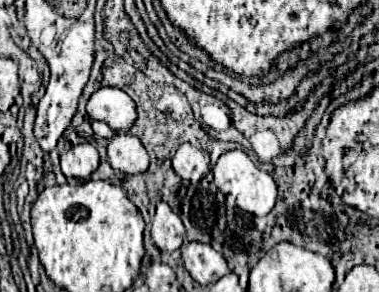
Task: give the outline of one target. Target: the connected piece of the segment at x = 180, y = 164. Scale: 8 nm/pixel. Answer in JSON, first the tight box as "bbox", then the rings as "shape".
{"bbox":[172,143,210,183],"shape":[[[184,143],[172,157],[172,167],[184,181],[200,183],[200,179],[210,171],[210,157],[206,151]]]}

